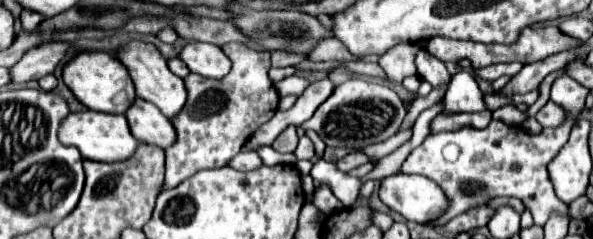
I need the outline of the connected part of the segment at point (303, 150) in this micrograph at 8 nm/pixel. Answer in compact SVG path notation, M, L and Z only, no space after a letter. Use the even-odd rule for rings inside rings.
M306 134L302 136L302 142L300 142L298 148L296 148L296 158L298 158L298 160L302 160L302 158L312 160L312 158L314 158L314 144L312 144L312 140L310 140Z

